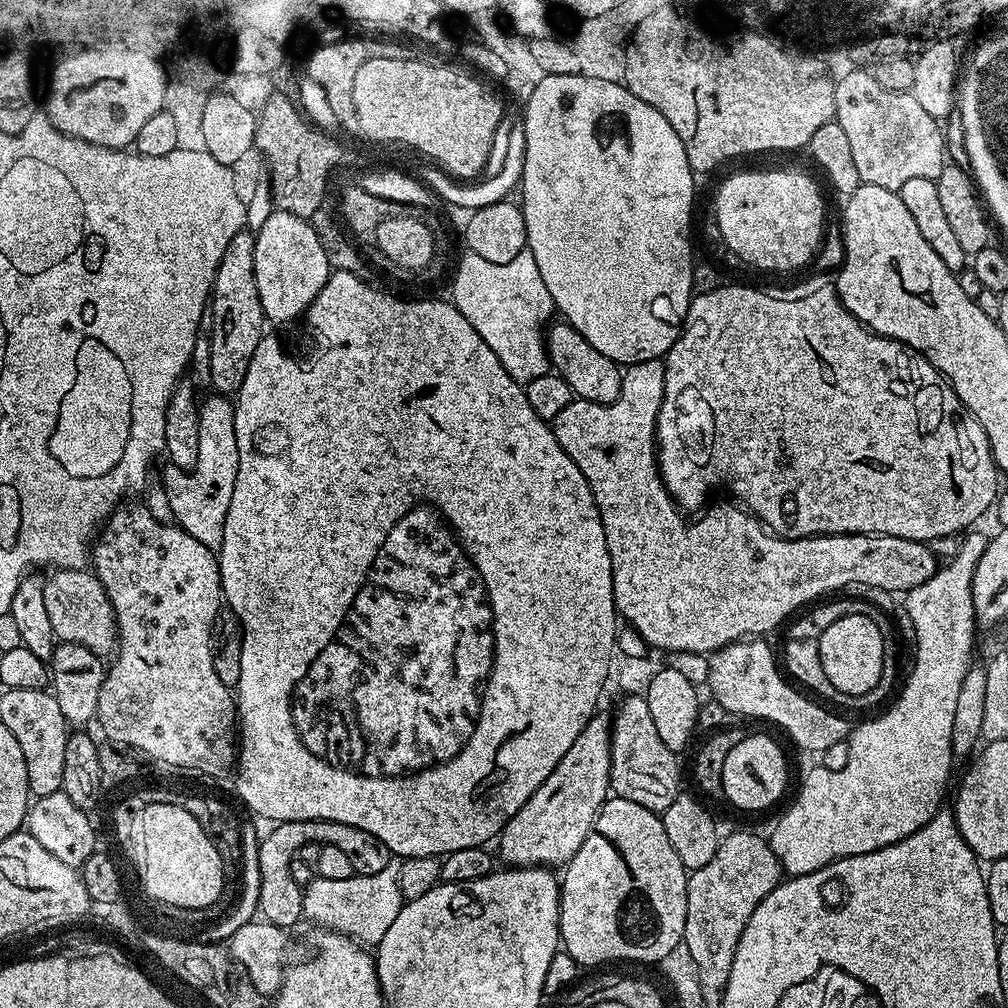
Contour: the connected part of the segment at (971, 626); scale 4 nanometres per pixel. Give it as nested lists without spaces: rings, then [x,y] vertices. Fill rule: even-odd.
[[[964,536],[962,550],[953,560],[937,567],[936,573],[922,586],[914,586],[902,602],[914,622],[916,639],[916,661],[912,673],[896,701],[891,701],[892,709],[851,729],[847,739],[850,758],[842,770],[826,770],[815,766],[804,776],[800,790],[784,817],[776,824],[770,835],[774,854],[780,859],[781,869],[789,877],[810,874],[831,860],[841,860],[847,856],[857,856],[890,846],[926,826],[936,812],[941,811],[944,791],[948,788],[948,775],[952,772],[952,727],[954,726],[954,706],[958,703],[958,690],[962,690],[962,678],[973,667],[972,647],[976,644],[976,611],[972,601],[972,575],[978,558],[982,558],[985,537]]]

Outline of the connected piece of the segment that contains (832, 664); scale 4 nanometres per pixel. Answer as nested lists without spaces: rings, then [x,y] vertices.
[[[846,614],[846,618],[838,618],[838,622],[822,630],[819,642],[822,670],[826,670],[830,686],[842,690],[842,694],[865,696],[885,679],[886,657],[882,633],[873,620],[866,618],[866,614]]]

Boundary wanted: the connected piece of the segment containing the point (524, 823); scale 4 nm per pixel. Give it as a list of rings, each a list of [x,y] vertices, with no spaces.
[[[603,714],[593,716],[592,721],[574,738],[574,746],[562,754],[562,762],[554,766],[550,778],[534,790],[534,794],[506,822],[500,831],[498,845],[500,856],[508,866],[556,866],[567,865],[582,846],[592,830],[596,815],[604,801],[609,799],[610,754],[612,753],[612,725]]]

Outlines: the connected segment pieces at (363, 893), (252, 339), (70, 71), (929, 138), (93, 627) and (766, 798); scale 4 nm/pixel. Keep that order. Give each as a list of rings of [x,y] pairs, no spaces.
[[[393,858],[378,874],[351,876],[333,882],[330,878],[316,876],[302,890],[302,916],[313,920],[324,930],[341,932],[365,946],[382,942],[382,934],[390,930],[394,918],[398,918],[400,907],[406,903],[402,890],[398,890],[398,866],[400,860]]]
[[[245,230],[230,238],[226,254],[216,271],[210,297],[210,320],[212,316],[212,345],[208,348],[208,372],[217,393],[235,394],[242,382],[246,382],[246,370],[258,342],[266,334],[266,321],[262,310],[262,298],[258,298],[258,282],[254,274],[255,235]]]
[[[106,46],[110,48],[84,48],[81,52],[72,52],[69,56],[64,56],[52,68],[52,81],[48,84],[48,109],[46,115],[48,121],[52,123],[59,132],[64,132],[67,136],[72,136],[76,140],[85,140],[99,148],[119,148],[127,149],[135,145],[138,138],[138,130],[142,130],[144,123],[154,114],[158,114],[164,107],[164,95],[160,93],[160,83],[166,79],[163,68],[154,61],[154,58],[146,51],[128,49],[125,46]]]
[[[848,70],[844,77],[836,80],[834,106],[836,115],[834,122],[842,126],[846,139],[850,142],[850,150],[854,153],[854,163],[858,166],[858,178],[861,184],[882,186],[891,192],[899,192],[910,178],[930,178],[936,181],[942,174],[946,157],[944,157],[944,132],[941,125],[918,102],[911,92],[891,92],[882,90],[878,82],[874,82],[871,71]]]
[[[61,568],[44,581],[46,614],[50,618],[52,635],[60,642],[86,646],[95,656],[108,658],[116,650],[116,615],[102,582],[91,570]]]
[[[745,735],[744,740],[730,750],[726,766],[722,766],[723,799],[744,812],[760,812],[778,803],[787,784],[788,760],[783,750],[768,736]]]

